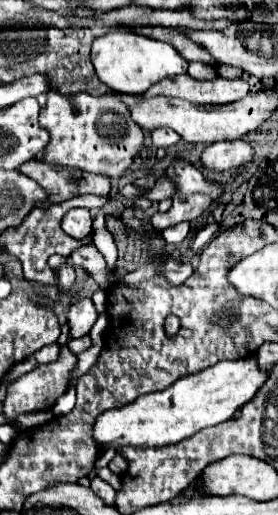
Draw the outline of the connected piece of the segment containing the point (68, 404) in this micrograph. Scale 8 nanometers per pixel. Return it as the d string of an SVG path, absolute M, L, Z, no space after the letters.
M75 388L67 390L63 396L61 396L61 402L59 402L59 412L53 412L55 416L63 416L63 414L69 414L69 410L75 406Z

